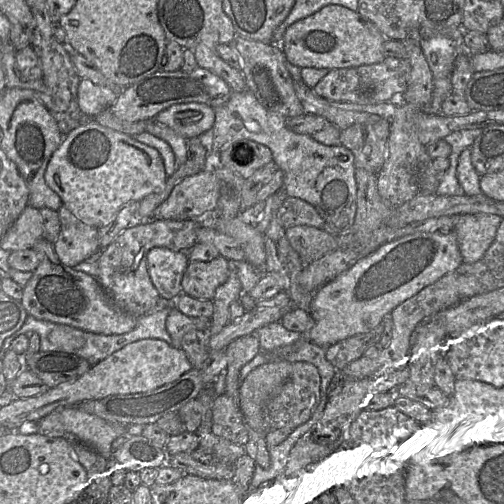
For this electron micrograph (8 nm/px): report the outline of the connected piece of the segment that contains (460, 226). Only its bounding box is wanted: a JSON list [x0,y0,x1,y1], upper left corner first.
[454,214,502,264]

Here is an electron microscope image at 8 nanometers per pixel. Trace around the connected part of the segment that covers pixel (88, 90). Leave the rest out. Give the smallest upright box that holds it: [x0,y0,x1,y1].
[78,79,118,117]

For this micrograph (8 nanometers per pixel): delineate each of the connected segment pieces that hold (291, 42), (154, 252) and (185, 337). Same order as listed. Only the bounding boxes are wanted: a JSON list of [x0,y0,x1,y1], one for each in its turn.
[[279,5,391,69],[148,247,189,300],[166,307,211,368]]

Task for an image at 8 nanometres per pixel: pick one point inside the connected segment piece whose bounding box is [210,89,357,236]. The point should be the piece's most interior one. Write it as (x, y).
(324, 176)

